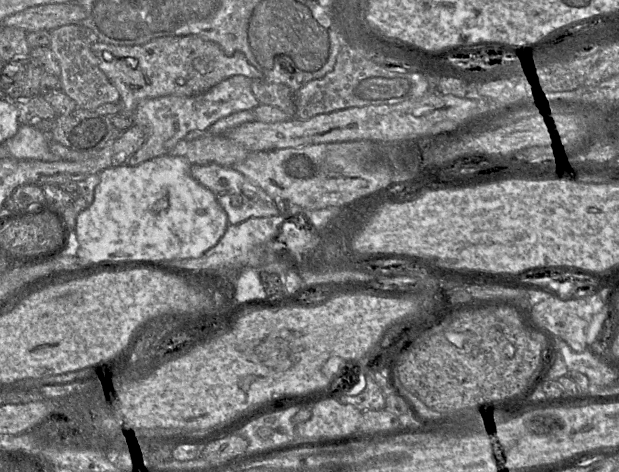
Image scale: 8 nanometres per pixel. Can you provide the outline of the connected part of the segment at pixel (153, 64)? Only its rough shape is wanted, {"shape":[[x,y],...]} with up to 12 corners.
{"shape":[[194,35],[92,51],[125,111],[200,94],[235,75],[240,51]]}

